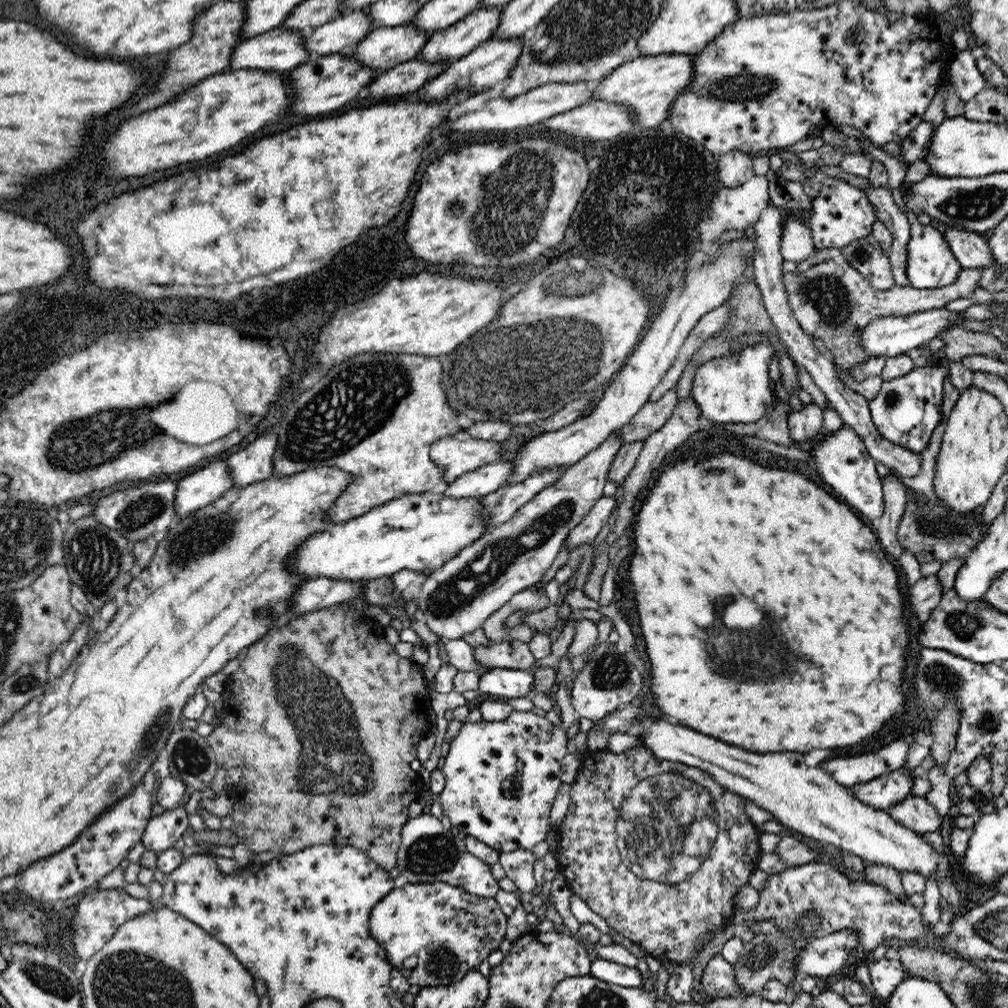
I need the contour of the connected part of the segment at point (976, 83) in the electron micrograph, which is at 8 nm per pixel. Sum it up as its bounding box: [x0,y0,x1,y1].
[949,49,984,102]

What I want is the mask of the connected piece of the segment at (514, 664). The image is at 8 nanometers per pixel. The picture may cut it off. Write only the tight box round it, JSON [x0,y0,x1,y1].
[474,642,536,670]

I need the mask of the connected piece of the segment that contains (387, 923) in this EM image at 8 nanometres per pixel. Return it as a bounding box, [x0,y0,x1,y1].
[368,881,507,988]

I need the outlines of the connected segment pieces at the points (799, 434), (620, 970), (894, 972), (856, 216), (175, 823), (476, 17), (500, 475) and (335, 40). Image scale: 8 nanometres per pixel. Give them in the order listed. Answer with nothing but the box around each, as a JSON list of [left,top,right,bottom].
[[787,402,823,442],[590,960,645,989],[868,957,909,998],[810,176,877,249],[141,805,189,853],[416,6,501,63],[444,460,511,499],[304,9,373,56]]

